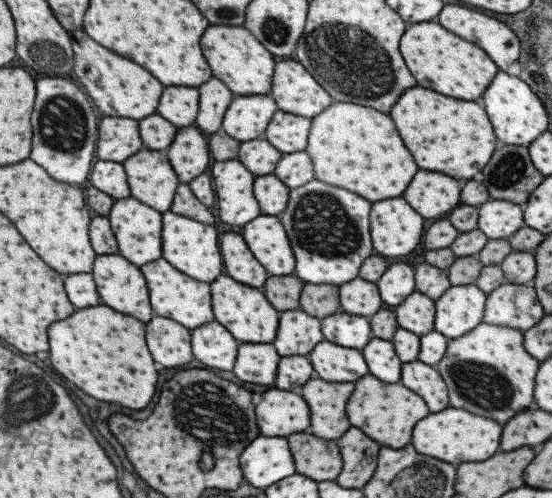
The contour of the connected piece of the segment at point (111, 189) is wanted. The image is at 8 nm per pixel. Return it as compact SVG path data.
M95 162L89 174L89 182L93 188L105 192L111 198L124 199L129 196L125 172L117 162Z

